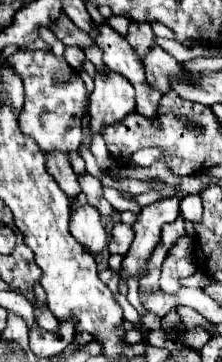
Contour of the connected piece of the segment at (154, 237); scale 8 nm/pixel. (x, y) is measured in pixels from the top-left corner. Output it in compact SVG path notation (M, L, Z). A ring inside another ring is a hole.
M176 196L160 198L158 202L144 206L134 224L134 242L122 260L120 280L130 276L142 278L148 270L148 260L160 242L160 232L166 222L174 222L180 214L180 200Z

